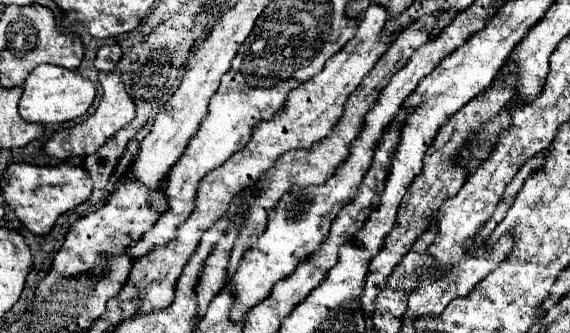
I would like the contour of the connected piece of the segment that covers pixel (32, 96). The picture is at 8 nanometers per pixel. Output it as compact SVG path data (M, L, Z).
M39 65L35 67L25 85L23 85L23 97L19 101L19 113L29 123L65 123L73 121L81 115L85 115L95 99L95 85L87 79L83 79L79 73L55 67L55 65Z

